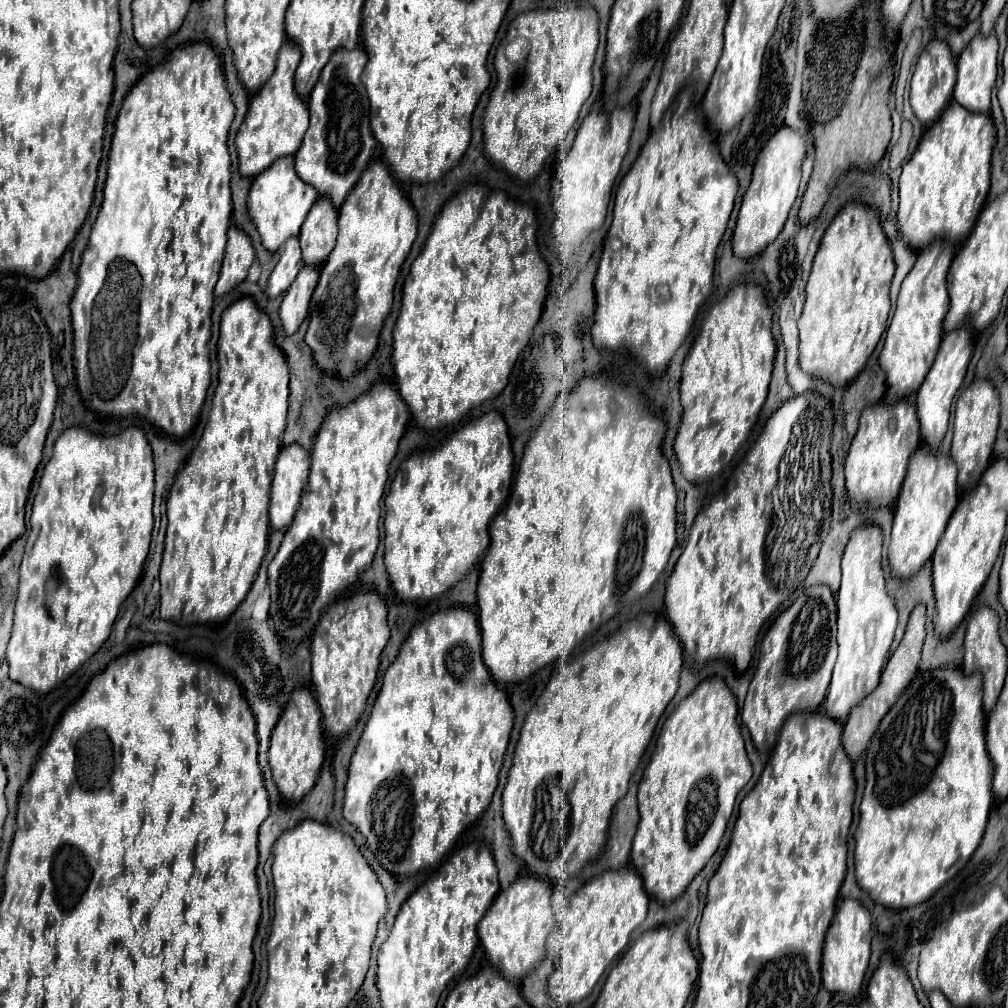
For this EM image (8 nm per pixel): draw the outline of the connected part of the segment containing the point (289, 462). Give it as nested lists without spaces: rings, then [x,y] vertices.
[[[300,444],[284,446],[278,454],[270,486],[270,526],[288,528],[300,506],[302,488],[308,482],[310,452]]]

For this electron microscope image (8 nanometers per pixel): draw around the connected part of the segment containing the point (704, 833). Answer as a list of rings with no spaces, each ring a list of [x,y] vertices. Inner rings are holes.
[[[718,676],[702,680],[694,688],[694,692],[686,696],[662,724],[654,754],[642,774],[642,782],[638,786],[640,822],[634,836],[630,860],[632,866],[642,874],[644,890],[664,904],[676,900],[692,882],[692,878],[712,858],[732,816],[734,800],[752,776],[742,732],[736,724],[736,714],[736,698],[724,684],[724,680]]]

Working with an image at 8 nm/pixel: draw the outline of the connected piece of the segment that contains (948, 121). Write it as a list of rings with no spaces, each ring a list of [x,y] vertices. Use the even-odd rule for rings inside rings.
[[[950,102],[948,108],[942,112],[942,116],[924,132],[916,152],[902,166],[900,192],[898,192],[900,194],[898,230],[914,250],[928,246],[928,242],[944,234],[948,234],[948,238],[954,242],[962,242],[970,234],[976,216],[982,210],[988,196],[990,158],[992,158],[994,144],[996,144],[996,128],[992,118],[982,112],[970,112],[958,102]]]

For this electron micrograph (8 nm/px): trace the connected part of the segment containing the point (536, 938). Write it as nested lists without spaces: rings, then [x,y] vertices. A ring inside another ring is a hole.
[[[530,874],[520,876],[494,898],[478,924],[478,936],[490,962],[514,984],[520,984],[520,978],[524,978],[546,954],[546,940],[554,926],[550,896],[552,888],[544,878]]]

